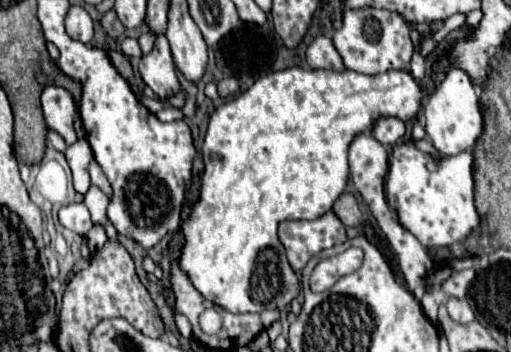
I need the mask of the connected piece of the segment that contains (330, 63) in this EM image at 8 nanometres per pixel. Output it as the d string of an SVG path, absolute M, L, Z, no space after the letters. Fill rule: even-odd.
M317 37L309 45L305 59L311 69L345 69L343 59L333 47L333 41L329 37Z

